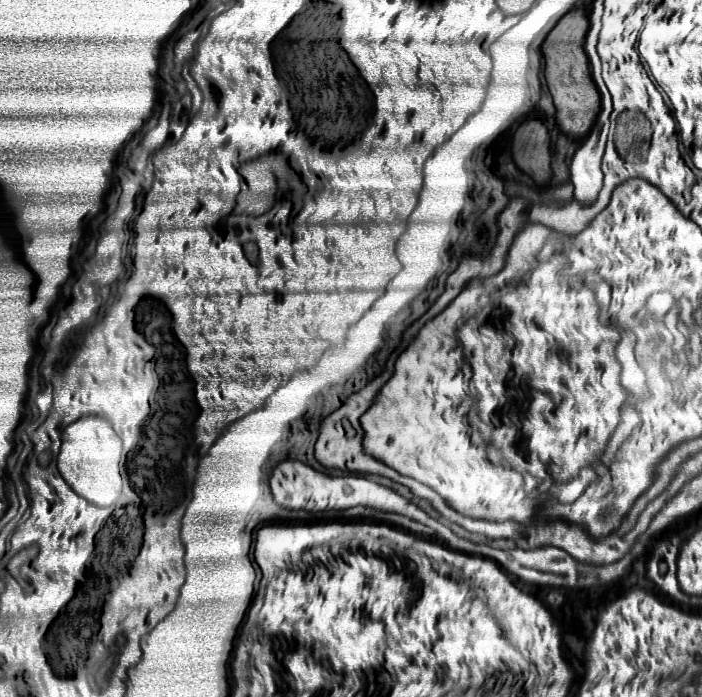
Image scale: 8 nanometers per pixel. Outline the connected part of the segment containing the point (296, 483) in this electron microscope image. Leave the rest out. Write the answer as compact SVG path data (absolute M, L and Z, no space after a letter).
M286 459L282 463L278 463L274 469L272 469L272 475L270 475L270 489L272 489L272 495L274 495L274 501L286 509L302 509L302 511L326 511L326 509L348 509L348 507L356 507L356 505L368 505L368 507L374 507L378 511L392 511L392 513L398 513L398 515L404 515L404 517L410 517L414 521L420 521L422 525L428 525L430 529L434 529L438 535L442 535L452 547L460 549L460 551L470 551L470 553L486 553L484 557L490 557L490 559L496 559L500 565L508 565L508 559L504 553L500 551L494 551L492 547L488 545L472 545L470 541L464 541L460 537L456 537L448 527L444 527L442 523L434 521L432 517L428 517L420 507L416 507L414 503L406 501L404 497L400 497L398 493L394 493L392 489L384 487L384 485L378 485L378 483L372 483L364 477L358 477L358 475L346 475L346 477L328 477L320 471L314 471L310 465L302 463L302 461L296 461L296 459Z

